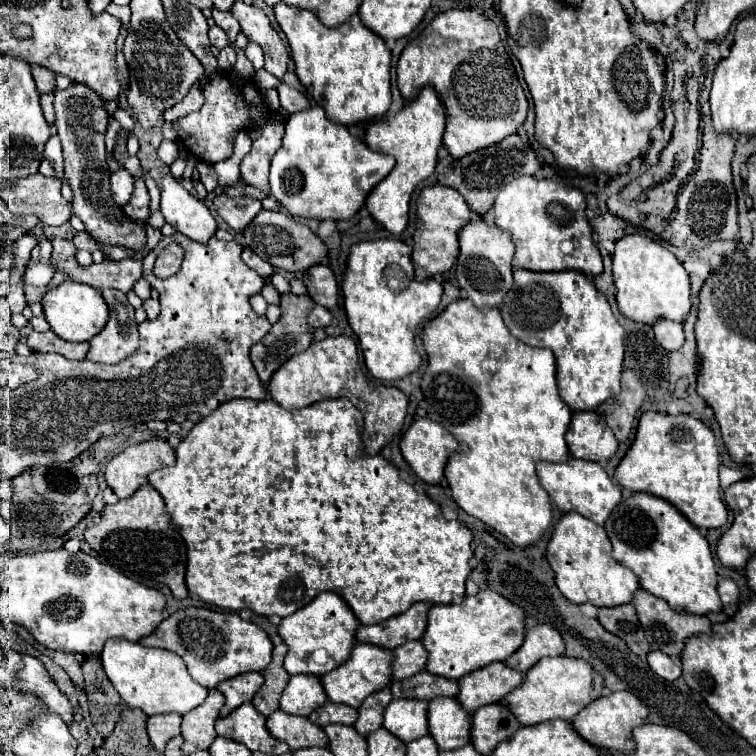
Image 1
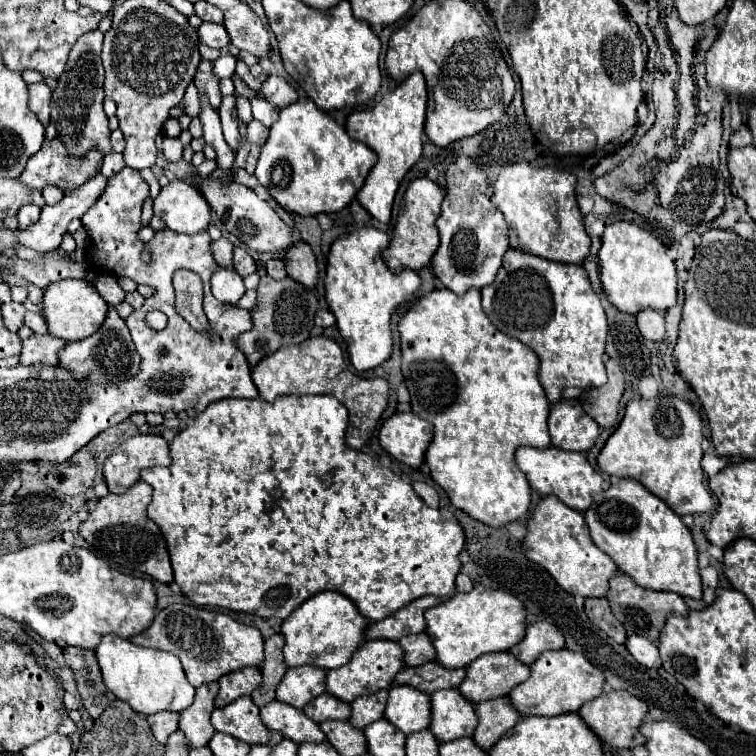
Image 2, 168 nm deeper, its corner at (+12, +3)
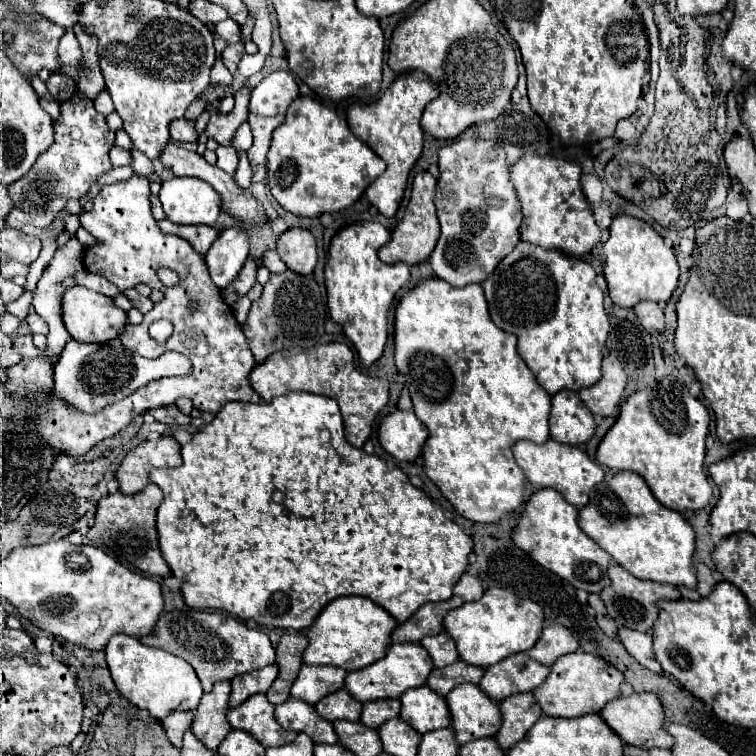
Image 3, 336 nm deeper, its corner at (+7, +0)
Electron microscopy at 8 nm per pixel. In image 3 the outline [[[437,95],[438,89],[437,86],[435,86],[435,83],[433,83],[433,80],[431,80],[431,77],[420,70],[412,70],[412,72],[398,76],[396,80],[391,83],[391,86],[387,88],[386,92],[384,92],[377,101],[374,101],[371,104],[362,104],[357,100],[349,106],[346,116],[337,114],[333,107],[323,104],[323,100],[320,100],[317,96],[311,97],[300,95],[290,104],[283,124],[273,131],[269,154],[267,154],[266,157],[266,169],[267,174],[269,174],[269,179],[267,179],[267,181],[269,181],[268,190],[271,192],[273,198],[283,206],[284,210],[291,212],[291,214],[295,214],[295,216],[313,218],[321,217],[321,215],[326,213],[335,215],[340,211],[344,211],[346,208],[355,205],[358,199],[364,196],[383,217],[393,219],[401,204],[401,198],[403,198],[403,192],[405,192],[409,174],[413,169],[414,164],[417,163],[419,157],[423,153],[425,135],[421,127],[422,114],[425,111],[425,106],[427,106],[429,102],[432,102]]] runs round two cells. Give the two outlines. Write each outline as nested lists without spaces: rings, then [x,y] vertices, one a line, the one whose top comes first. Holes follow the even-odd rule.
[[[412,70],[398,76],[391,86],[387,88],[386,92],[371,104],[362,104],[359,100],[351,104],[347,110],[346,119],[349,129],[353,131],[354,136],[359,140],[362,140],[381,158],[386,162],[386,170],[384,174],[381,174],[379,178],[376,178],[373,183],[367,189],[365,189],[364,197],[367,201],[381,213],[381,215],[387,219],[393,219],[397,213],[397,209],[401,204],[401,198],[403,198],[403,192],[407,186],[407,180],[409,174],[417,163],[419,157],[423,153],[424,149],[424,131],[421,127],[422,114],[425,111],[425,106],[432,102],[438,95],[437,86],[431,80],[431,77],[425,72],[420,70]]]
[[[302,95],[293,100],[287,110],[283,124],[273,131],[269,154],[267,154],[266,157],[266,165],[267,174],[269,174],[269,179],[267,179],[267,181],[269,181],[268,190],[271,192],[273,198],[275,198],[287,212],[305,218],[321,217],[321,215],[326,213],[335,215],[340,211],[344,211],[346,208],[350,208],[350,206],[355,205],[358,199],[364,195],[365,189],[367,189],[376,178],[379,178],[381,174],[384,174],[386,170],[386,162],[379,158],[365,142],[354,136],[353,131],[349,129],[345,116],[337,114],[333,107],[323,104],[323,100],[320,100],[317,96]]]

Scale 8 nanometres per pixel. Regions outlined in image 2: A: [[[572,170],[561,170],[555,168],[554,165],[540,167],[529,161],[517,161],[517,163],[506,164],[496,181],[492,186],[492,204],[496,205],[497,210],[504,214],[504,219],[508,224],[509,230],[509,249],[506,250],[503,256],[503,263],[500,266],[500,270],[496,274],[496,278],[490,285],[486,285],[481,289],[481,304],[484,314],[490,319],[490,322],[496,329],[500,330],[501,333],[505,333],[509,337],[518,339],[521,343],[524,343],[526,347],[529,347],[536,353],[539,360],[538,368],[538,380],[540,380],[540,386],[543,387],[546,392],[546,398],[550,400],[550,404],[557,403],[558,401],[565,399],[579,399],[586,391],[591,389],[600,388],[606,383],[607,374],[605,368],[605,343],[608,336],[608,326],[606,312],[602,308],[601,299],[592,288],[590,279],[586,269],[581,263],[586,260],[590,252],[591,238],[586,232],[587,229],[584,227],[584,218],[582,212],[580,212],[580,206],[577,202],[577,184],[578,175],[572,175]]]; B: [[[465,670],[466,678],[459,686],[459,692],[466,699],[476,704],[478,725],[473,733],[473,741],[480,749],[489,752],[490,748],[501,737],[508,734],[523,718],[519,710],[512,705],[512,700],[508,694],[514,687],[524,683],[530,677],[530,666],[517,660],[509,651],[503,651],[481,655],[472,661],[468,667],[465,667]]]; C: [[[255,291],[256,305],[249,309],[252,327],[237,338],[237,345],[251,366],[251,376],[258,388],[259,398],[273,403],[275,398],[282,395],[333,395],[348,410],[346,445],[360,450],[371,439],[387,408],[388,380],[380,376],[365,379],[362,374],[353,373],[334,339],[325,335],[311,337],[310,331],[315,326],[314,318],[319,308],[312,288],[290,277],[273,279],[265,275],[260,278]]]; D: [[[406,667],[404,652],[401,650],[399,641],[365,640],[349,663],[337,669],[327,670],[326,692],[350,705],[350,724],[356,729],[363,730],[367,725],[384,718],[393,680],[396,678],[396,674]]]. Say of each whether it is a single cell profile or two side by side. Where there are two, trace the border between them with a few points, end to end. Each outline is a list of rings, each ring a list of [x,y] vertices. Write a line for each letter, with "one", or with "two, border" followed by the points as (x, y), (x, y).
A: two, border (509, 248), (521, 249), (553, 261), (580, 264)
B: two, border (507, 696), (496, 696), (476, 704)
C: two, border (310, 337), (298, 344), (283, 345), (270, 355), (265, 356), (251, 368)
D: two, border (388, 690), (380, 689), (370, 694), (362, 694), (349, 704)

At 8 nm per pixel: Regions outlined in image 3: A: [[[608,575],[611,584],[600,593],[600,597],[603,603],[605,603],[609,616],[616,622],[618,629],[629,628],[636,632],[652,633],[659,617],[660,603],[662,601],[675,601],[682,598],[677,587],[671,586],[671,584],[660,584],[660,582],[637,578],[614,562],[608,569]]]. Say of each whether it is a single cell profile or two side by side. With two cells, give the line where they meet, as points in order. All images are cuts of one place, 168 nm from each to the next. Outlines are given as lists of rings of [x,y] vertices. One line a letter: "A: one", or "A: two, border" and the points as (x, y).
A: one

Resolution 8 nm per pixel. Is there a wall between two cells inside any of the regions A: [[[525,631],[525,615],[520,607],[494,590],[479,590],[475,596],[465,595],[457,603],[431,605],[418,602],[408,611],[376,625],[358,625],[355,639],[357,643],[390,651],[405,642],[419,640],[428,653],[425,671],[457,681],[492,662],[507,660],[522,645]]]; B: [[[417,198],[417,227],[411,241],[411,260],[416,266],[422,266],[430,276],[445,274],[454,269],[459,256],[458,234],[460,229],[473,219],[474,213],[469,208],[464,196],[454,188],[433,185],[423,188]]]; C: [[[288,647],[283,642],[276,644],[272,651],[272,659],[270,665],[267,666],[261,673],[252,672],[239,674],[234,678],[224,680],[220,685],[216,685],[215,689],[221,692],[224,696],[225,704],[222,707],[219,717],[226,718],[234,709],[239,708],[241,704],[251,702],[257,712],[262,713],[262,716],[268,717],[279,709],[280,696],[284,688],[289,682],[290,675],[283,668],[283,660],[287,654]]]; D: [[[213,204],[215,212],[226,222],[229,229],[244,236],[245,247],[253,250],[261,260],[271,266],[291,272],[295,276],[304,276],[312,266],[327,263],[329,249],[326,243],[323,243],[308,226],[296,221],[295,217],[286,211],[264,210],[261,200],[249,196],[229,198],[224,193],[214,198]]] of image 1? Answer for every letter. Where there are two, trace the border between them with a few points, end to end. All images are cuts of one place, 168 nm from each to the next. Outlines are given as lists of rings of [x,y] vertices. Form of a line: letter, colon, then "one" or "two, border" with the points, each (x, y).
A: two, border (431, 605), (427, 609), (425, 629), (419, 640)
B: one
C: two, border (261, 673), (263, 682), (251, 701)
D: two, border (263, 209), (251, 221), (241, 233)

